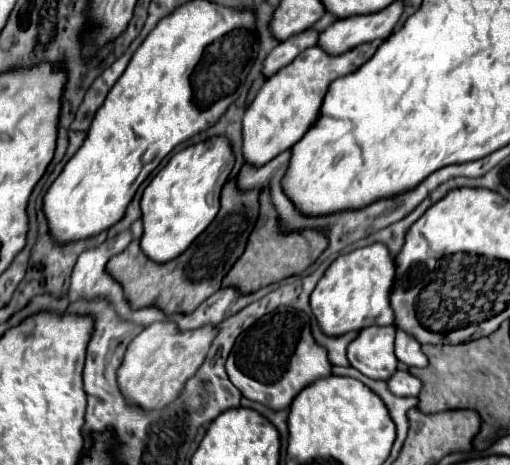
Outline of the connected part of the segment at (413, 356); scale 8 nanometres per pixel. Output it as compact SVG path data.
M397 331L395 355L401 363L405 363L409 367L427 367L427 363L429 363L425 353L421 351L421 343L413 335L407 335L405 331Z

